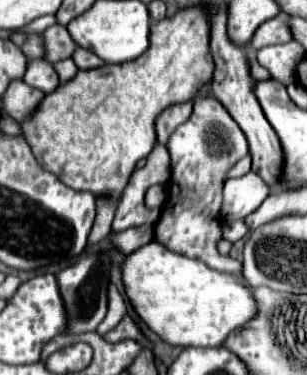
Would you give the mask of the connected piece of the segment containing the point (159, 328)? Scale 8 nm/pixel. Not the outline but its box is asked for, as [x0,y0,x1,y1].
[122,241,258,347]

